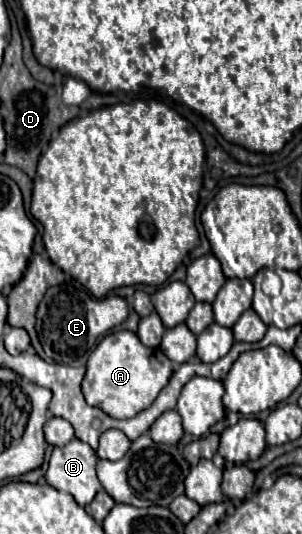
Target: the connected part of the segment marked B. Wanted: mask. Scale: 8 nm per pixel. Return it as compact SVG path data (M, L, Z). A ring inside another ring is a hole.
M75 437L67 445L53 449L45 479L51 487L73 495L73 499L85 507L101 489L95 465L97 453Z

